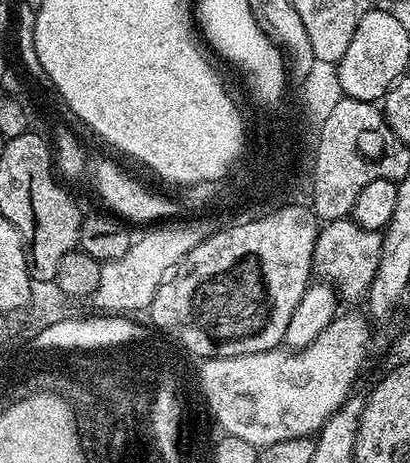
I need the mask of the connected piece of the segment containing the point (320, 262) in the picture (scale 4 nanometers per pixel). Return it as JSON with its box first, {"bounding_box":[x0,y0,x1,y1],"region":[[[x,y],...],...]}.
{"bounding_box":[313,219,382,300],"region":[[[334,219],[319,230],[314,246],[313,274],[319,280],[329,281],[343,300],[361,300],[376,277],[376,265],[380,265],[382,232],[369,231],[356,225],[353,219]]]}

